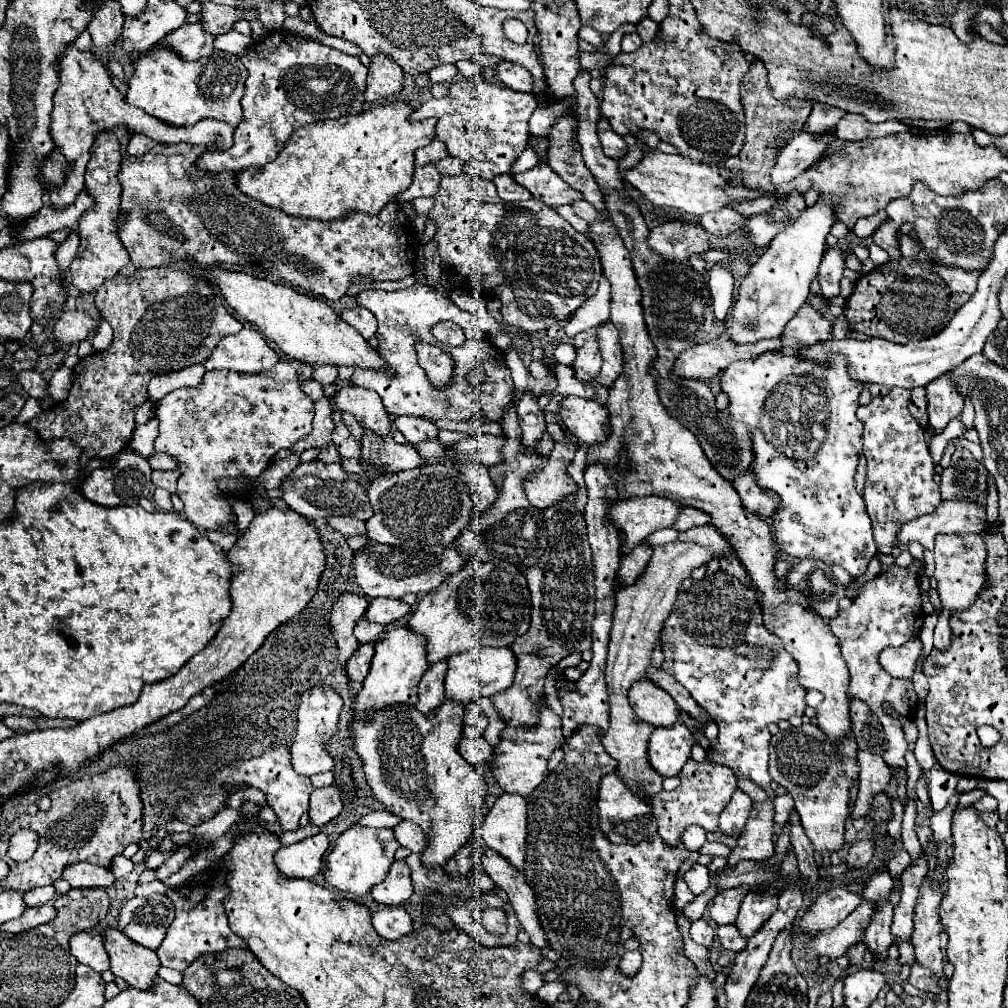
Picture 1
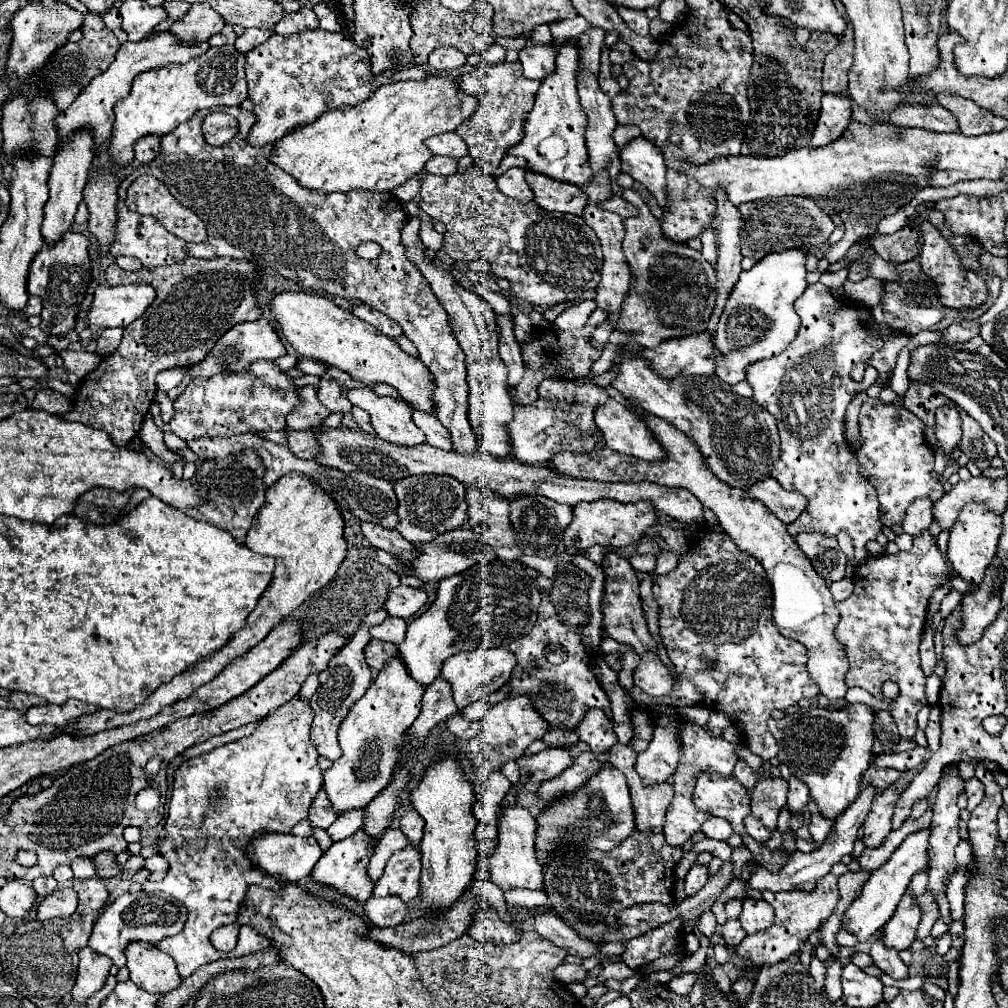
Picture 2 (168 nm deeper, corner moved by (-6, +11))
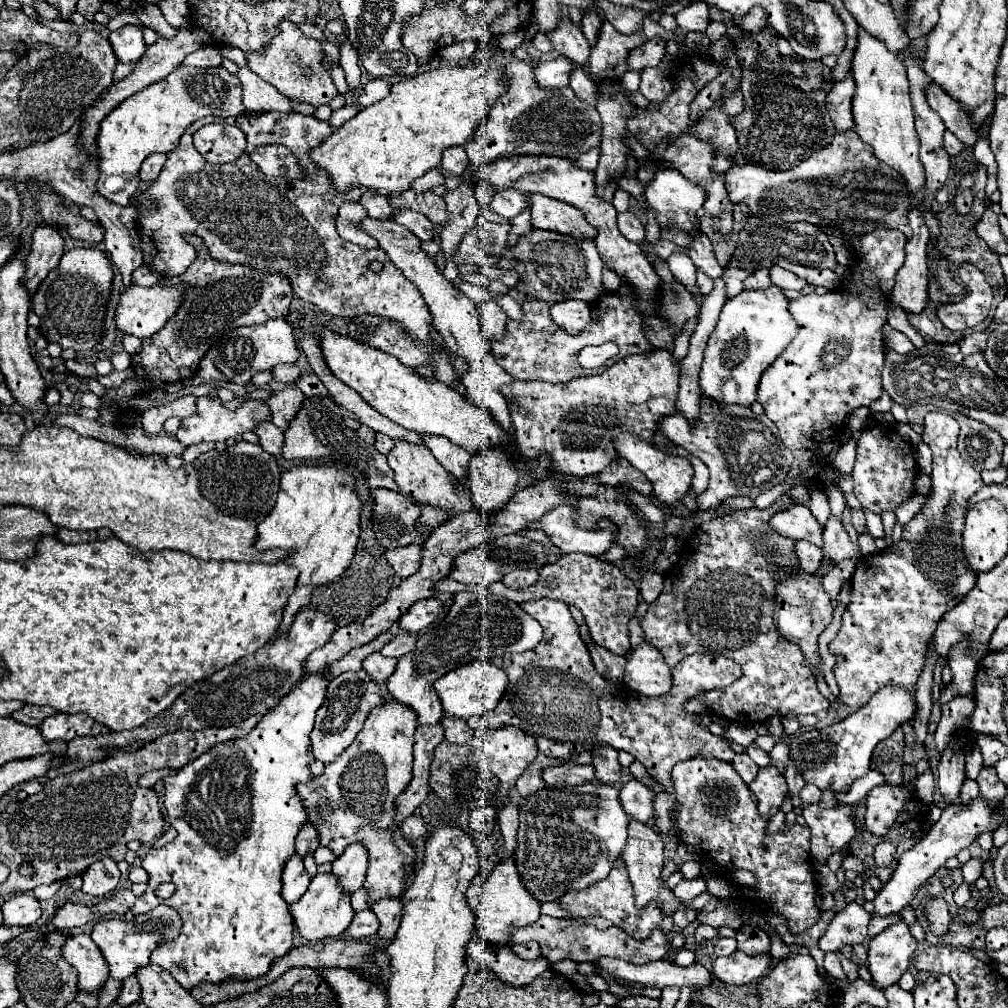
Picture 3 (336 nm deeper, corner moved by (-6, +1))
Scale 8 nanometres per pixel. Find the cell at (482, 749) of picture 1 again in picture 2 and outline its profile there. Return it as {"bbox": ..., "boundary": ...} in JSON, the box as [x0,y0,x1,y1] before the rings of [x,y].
{"bbox":[447,714,481,740],"boundary":[[[455,714],[447,720],[447,728],[461,740],[473,740],[481,732],[481,722],[467,722],[459,714]]]}

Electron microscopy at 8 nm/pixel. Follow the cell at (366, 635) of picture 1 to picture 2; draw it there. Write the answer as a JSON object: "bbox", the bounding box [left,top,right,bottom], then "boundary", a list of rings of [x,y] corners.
{"bbox":[371,616,407,644],"boundary":[[[387,616],[383,624],[371,626],[371,636],[377,638],[377,640],[401,644],[405,640],[405,630],[407,630],[407,622],[403,618],[391,618],[391,616]]]}

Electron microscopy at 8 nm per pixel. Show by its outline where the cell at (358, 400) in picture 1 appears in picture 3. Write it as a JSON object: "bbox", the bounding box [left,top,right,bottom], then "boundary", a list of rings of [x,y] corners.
{"bbox":[387,442,473,518],"boundary":[[[397,442],[395,448],[387,454],[387,462],[389,462],[391,470],[395,472],[395,484],[399,486],[399,492],[413,498],[417,504],[441,508],[447,512],[447,518],[469,512],[473,508],[469,486],[459,484],[451,472],[443,470],[443,466],[429,454],[429,448],[425,450],[421,446]]]}

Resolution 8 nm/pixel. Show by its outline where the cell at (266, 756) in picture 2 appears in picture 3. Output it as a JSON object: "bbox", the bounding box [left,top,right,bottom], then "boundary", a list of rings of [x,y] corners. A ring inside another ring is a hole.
{"bbox":[133,668,329,990],"boundary":[[[323,668],[323,672],[315,672],[315,674],[309,674],[305,680],[301,680],[281,702],[279,706],[271,708],[259,722],[257,726],[245,736],[245,738],[235,738],[235,740],[227,740],[227,742],[221,742],[219,746],[213,746],[211,750],[207,750],[205,754],[201,754],[199,758],[195,758],[193,762],[189,762],[187,766],[183,766],[181,770],[177,770],[175,774],[163,778],[163,784],[165,784],[165,808],[167,808],[167,820],[173,828],[177,828],[177,838],[171,840],[169,844],[165,844],[163,848],[151,848],[147,852],[147,856],[143,858],[143,868],[145,872],[149,874],[149,880],[147,880],[147,890],[145,894],[137,896],[137,902],[133,906],[133,916],[141,916],[145,912],[149,912],[151,908],[159,906],[159,904],[165,904],[165,906],[171,906],[173,910],[179,912],[181,920],[183,920],[183,928],[181,928],[181,934],[167,942],[165,946],[157,948],[153,954],[151,954],[151,962],[161,966],[163,970],[167,970],[185,990],[193,990],[195,986],[199,984],[221,984],[225,980],[255,980],[255,978],[261,978],[269,972],[271,964],[275,958],[281,958],[285,956],[291,948],[293,948],[293,918],[289,914],[289,906],[283,902],[281,898],[281,872],[283,872],[283,866],[287,862],[287,858],[291,858],[295,854],[295,836],[297,832],[301,830],[301,826],[307,822],[307,812],[303,808],[303,802],[295,790],[295,786],[299,782],[307,782],[313,774],[309,770],[311,762],[315,760],[313,754],[311,754],[311,740],[309,740],[309,734],[313,730],[313,722],[315,722],[315,714],[317,710],[321,708],[323,700],[325,700],[325,690],[327,690],[327,684],[329,684],[329,668]],[[159,882],[173,882],[175,884],[175,894],[169,898],[169,900],[161,900],[153,894],[155,886],[159,886]]]}

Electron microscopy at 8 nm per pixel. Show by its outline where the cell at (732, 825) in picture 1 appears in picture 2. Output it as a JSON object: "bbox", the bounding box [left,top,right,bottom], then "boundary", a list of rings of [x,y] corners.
{"bbox":[733,762,757,792],"boundary":[[[737,762],[737,766],[735,766],[735,770],[733,770],[733,776],[751,792],[753,788],[755,788],[755,784],[757,784],[757,778],[755,778],[755,774],[751,772],[751,768],[745,764],[745,762]]]}

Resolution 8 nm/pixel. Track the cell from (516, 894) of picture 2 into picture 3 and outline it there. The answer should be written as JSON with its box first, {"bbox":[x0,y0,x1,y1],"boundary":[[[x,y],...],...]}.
{"bbox":[543,902,575,918],"boundary":[[[547,902],[547,904],[543,904],[543,914],[547,914],[547,916],[557,916],[557,918],[575,918],[573,914],[569,914],[567,910],[563,910],[557,902]]]}

